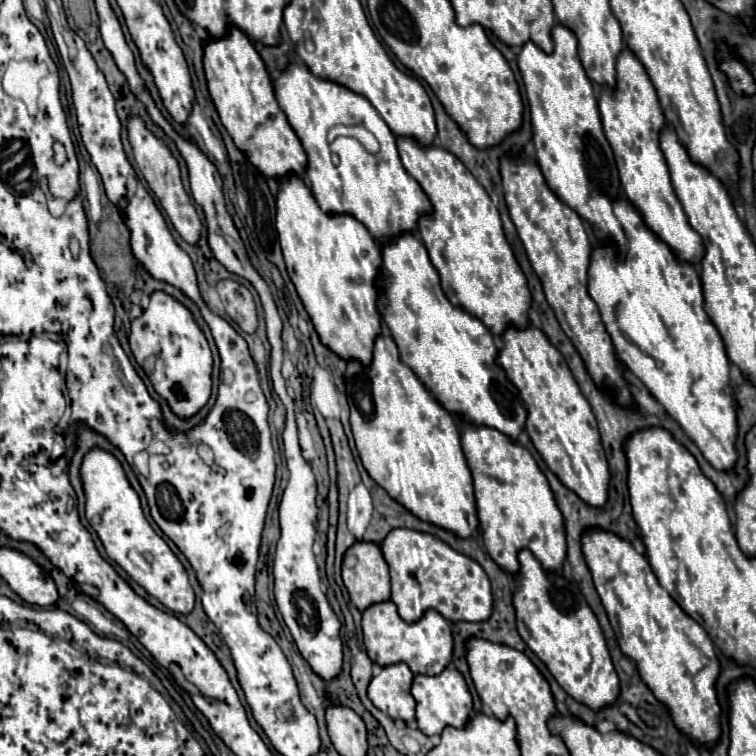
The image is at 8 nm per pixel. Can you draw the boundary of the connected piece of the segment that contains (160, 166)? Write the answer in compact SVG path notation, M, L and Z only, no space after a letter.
M138 116L130 118L130 122L128 122L128 138L130 138L132 150L134 150L134 160L136 160L138 168L140 168L140 172L144 174L144 178L146 178L150 190L152 190L152 192L156 194L156 198L160 200L160 204L162 204L164 212L168 214L170 222L174 224L176 232L178 232L186 242L194 244L194 242L198 240L198 236L200 236L202 224L200 224L200 220L198 220L198 214L196 214L196 210L194 210L194 206L192 206L188 194L186 194L184 186L182 186L178 162L174 160L174 156L170 154L170 150L168 150L156 136L152 136L152 134L146 130L144 122L142 122Z

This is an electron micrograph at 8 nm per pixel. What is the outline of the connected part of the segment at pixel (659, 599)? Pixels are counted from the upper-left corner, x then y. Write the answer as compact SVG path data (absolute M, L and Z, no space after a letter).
M590 530L582 538L582 554L616 632L620 650L636 662L640 678L668 706L676 726L702 746L714 744L720 736L720 706L714 690L720 662L706 630L666 594L646 556L638 554L628 540L606 534L606 530Z

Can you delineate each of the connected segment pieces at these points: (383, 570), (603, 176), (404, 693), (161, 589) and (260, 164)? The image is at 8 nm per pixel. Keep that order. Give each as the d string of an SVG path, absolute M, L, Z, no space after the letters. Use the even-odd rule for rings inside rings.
M354 542L342 562L342 580L350 594L352 604L358 610L366 610L370 604L390 600L388 566L374 542Z
M556 24L552 28L552 42L552 54L546 54L534 42L526 42L518 54L518 68L530 104L536 160L552 192L592 224L598 240L616 242L620 256L624 256L628 240L612 212L612 198L622 196L622 186L612 148L602 130L594 88L578 58L578 40L570 28Z
M404 662L384 666L378 676L368 684L368 698L372 704L390 718L414 720L414 698L410 694L414 674Z
M94 448L84 456L80 472L86 492L86 520L102 540L108 558L166 608L178 614L190 614L195 605L195 593L186 570L144 518L140 498L130 486L120 462L112 454Z
M230 26L222 38L210 36L206 40L202 62L218 116L246 158L262 174L272 178L284 178L290 172L302 174L306 166L306 152L302 150L298 136L286 122L286 114L282 114L274 98L274 88L266 64L252 46L250 38L240 28Z

